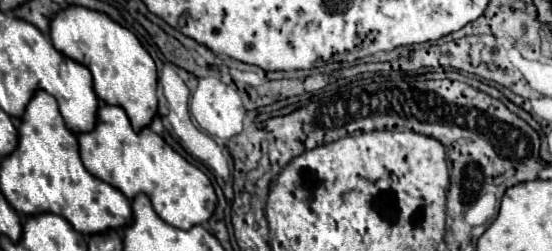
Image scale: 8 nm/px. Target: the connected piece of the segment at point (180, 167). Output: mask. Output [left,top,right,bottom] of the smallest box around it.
[77,103,217,229]

